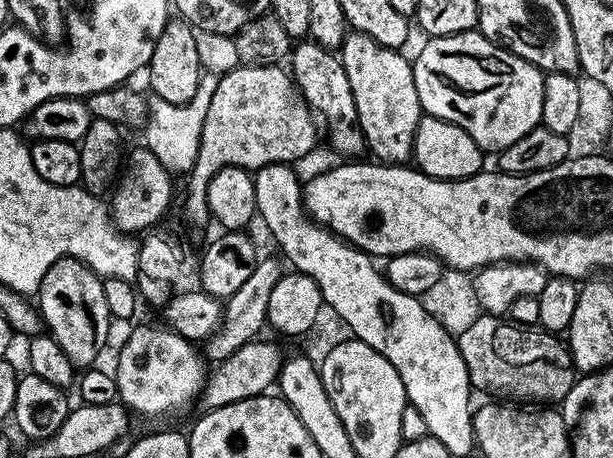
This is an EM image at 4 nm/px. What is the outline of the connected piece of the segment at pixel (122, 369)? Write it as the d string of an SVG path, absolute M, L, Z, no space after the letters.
M142 324L136 327L125 340L116 360L116 368L114 367L112 372L117 380L119 401L135 415L156 418L172 414L201 395L206 375L206 367L204 368L203 363L205 364L205 361L199 349L174 330L160 324L159 326Z

